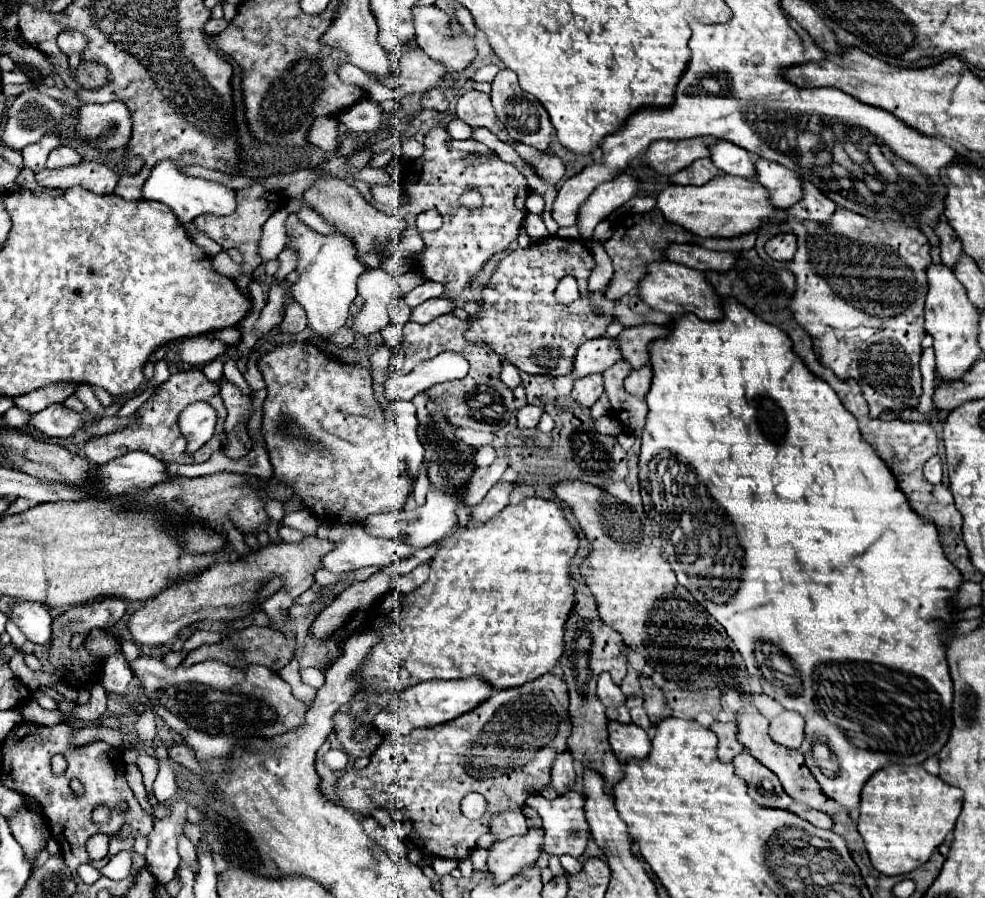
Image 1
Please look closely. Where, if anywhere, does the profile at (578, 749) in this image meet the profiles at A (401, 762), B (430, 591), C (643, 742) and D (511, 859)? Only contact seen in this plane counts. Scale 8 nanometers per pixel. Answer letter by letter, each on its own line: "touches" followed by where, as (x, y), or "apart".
A: touches (568, 708)
B: touches (566, 628)
C: touches (610, 745)
D: apart

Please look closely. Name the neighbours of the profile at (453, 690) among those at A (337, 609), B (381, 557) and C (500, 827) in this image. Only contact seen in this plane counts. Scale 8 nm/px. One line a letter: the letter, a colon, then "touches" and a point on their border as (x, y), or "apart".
A: apart
B: apart
C: apart

